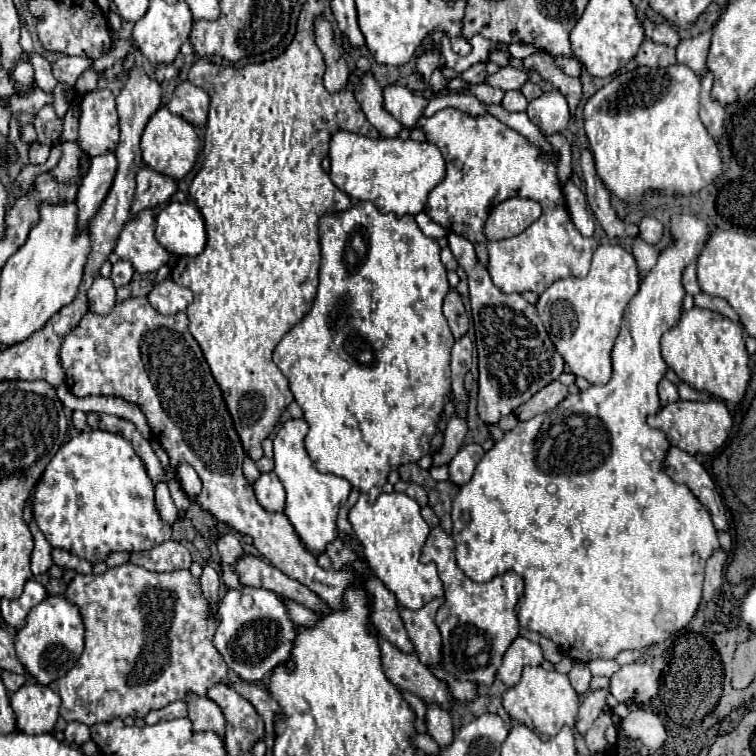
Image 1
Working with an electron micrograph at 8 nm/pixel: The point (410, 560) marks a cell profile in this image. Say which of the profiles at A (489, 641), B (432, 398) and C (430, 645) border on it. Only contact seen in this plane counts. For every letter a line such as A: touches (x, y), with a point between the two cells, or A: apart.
A: touches (431, 563)
B: touches (368, 497)
C: touches (419, 608)

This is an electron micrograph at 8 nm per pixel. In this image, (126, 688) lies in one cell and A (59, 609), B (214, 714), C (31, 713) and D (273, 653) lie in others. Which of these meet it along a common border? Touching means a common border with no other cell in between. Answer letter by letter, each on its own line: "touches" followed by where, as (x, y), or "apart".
A: touches (84, 637)
B: touches (195, 693)
C: touches (59, 695)
D: touches (215, 646)

